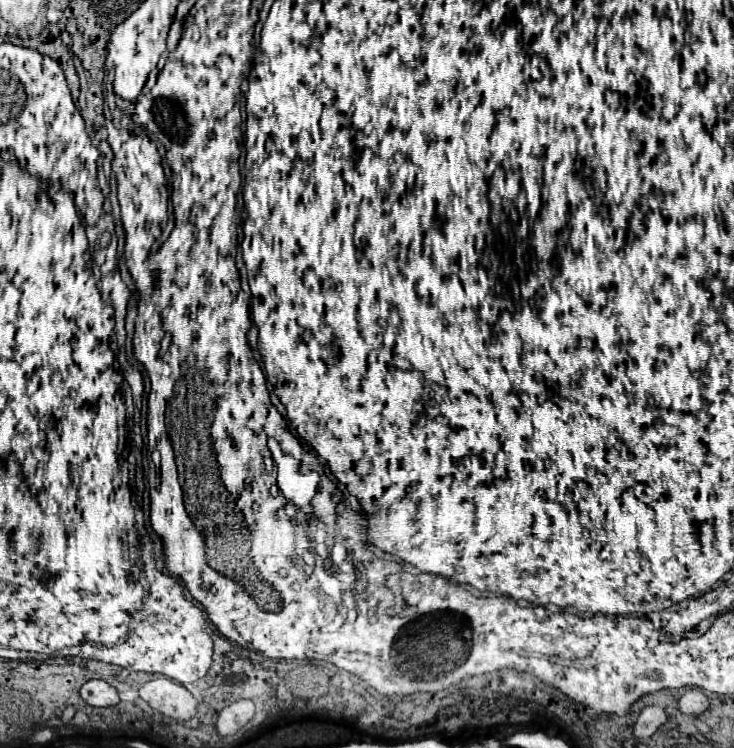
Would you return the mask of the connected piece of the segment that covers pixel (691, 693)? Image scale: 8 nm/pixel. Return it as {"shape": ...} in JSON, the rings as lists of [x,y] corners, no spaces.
{"shape":[[[698,688],[686,690],[686,692],[680,696],[680,700],[678,700],[678,710],[680,710],[682,714],[700,716],[702,712],[708,710],[708,706],[710,706],[710,702],[708,702],[706,694],[704,694],[702,690],[698,690]]]}

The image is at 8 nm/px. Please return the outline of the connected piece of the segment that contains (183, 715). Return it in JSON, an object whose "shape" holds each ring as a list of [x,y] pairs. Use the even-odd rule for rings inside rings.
{"shape":[[[154,678],[140,688],[140,696],[158,712],[174,720],[190,720],[196,714],[196,698],[170,678]]]}

